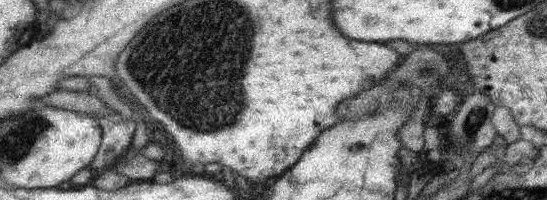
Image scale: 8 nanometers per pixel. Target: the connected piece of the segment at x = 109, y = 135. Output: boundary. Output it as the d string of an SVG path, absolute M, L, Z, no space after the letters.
M95 112L88 116L92 116L98 122L102 134L100 147L88 165L89 169L101 169L104 165L117 163L117 159L131 145L133 120L110 121L104 115Z

